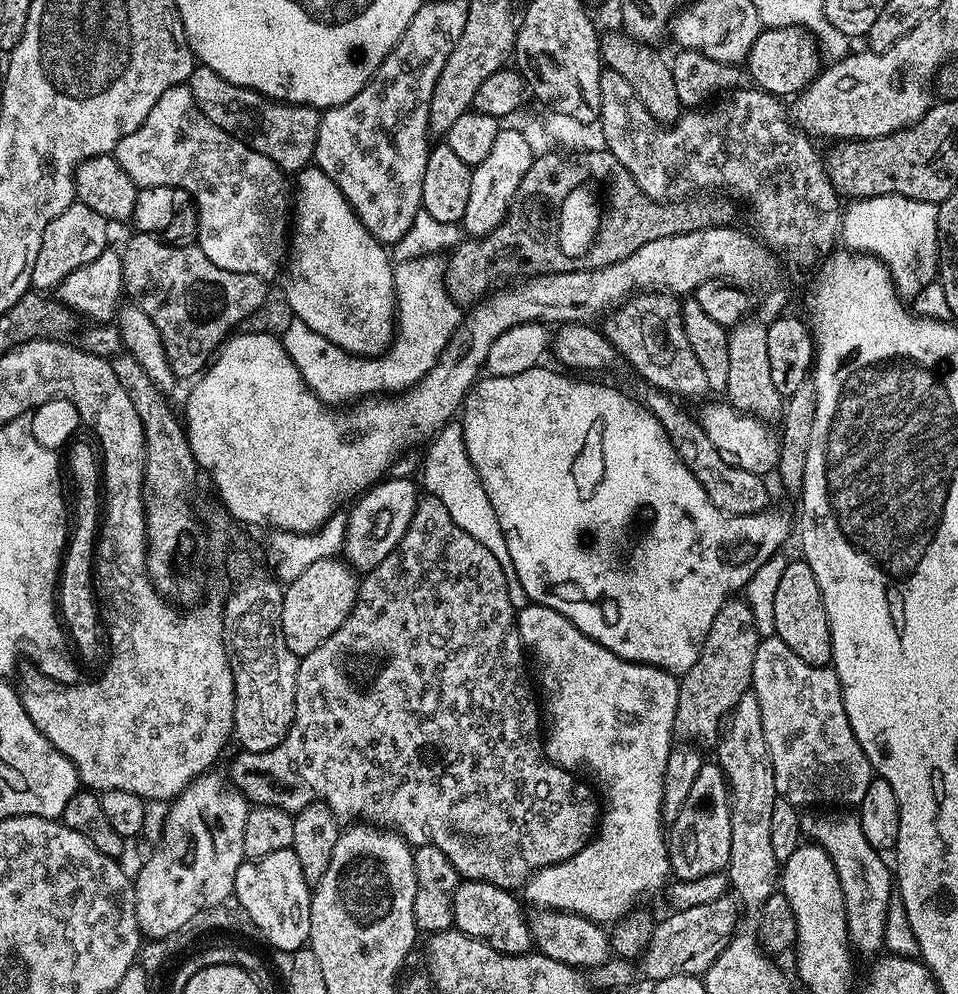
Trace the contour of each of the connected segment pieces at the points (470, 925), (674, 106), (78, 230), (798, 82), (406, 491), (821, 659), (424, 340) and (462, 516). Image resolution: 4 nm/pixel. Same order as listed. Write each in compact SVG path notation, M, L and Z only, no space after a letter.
M461 879L460 885L454 892L454 918L452 923L458 931L465 932L468 936L473 936L490 946L494 946L494 950L498 950L502 954L523 956L525 952L533 951L532 931L526 919L526 912L520 909L521 901L519 899L516 901L512 896L515 895L509 889L499 888L485 880Z
M617 30L617 32L604 32L600 37L600 58L601 61L606 65L610 70L614 70L617 74L622 74L622 78L626 78L626 82L630 82L630 86L634 86L634 94L638 94L638 98L642 100L642 106L646 106L646 110L650 110L650 114L656 120L659 120L661 124L668 126L673 122L680 119L682 115L682 105L680 103L680 99L678 98L678 86L674 86L674 74L672 73L672 65L669 63L667 59L663 60L662 57L659 56L658 53L655 52L655 47L652 47L649 43L646 43L642 40L635 40L632 36L628 35L627 32L623 30Z
M73 202L58 218L54 218L46 226L42 234L42 246L38 250L38 258L34 258L32 271L32 288L36 290L55 290L58 285L78 266L86 266L86 262L94 262L98 254L109 247L109 221L104 219L98 210L90 210L90 206Z
M764 28L758 38L754 38L754 46L750 46L746 76L761 92L768 92L777 98L792 98L816 79L822 68L820 60L822 53L812 33L805 32L803 28Z
M408 478L381 479L355 501L357 504L352 513L347 513L342 556L357 573L366 574L374 570L374 566L378 566L378 562L382 562L382 558L402 542L402 534L406 534L406 526L410 526L410 518L414 518L418 499L418 491L412 482Z
M802 558L789 559L782 579L778 581L778 591L774 593L774 626L775 635L780 636L803 662L816 667L831 665L832 639L826 606L818 590L818 578L814 578L814 570L810 570Z
M430 255L393 267L394 335L388 351L380 356L356 356L342 350L330 338L322 338L306 322L294 318L282 339L286 354L298 366L308 389L325 405L344 406L361 398L399 394L414 387L436 365L462 319L461 307L452 301L444 285L444 266L439 255Z
M453 418L437 430L435 436L427 441L428 453L424 456L424 484L427 495L438 498L442 506L446 506L446 514L461 528L474 538L474 542L482 542L494 558L502 565L508 564L508 551L502 530L498 526L498 518L494 514L494 506L490 506L490 498L486 498L486 490L482 490L482 482L478 478L478 470L470 462L470 454L464 441L464 425Z

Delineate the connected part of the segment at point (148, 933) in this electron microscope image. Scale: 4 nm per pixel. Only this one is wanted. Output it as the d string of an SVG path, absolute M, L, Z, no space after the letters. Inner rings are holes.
M209 770L203 776L199 776L197 780L192 781L188 785L186 791L181 792L175 800L171 801L168 812L168 817L164 820L164 837L160 840L160 845L152 852L152 857L145 862L140 868L140 873L135 873L134 887L136 889L136 917L138 918L138 926L141 933L145 937L154 940L163 940L165 938L172 938L179 928L184 928L196 915L207 913L209 908L217 908L227 896L233 895L232 887L234 886L234 878L238 874L238 866L244 863L246 857L242 850L242 833L246 827L246 814L250 807L250 801L240 793L239 788L231 783L227 775L219 776L216 770Z

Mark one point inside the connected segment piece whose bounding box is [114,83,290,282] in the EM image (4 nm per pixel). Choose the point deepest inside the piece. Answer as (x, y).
(243, 203)

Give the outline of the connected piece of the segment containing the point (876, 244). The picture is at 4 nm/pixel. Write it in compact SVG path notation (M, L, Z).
M866 196L856 198L843 209L840 221L839 239L844 240L845 249L856 254L867 254L881 260L888 268L896 286L896 291L905 301L910 302L926 286L930 286L938 276L938 207L930 202L922 202L905 196Z

